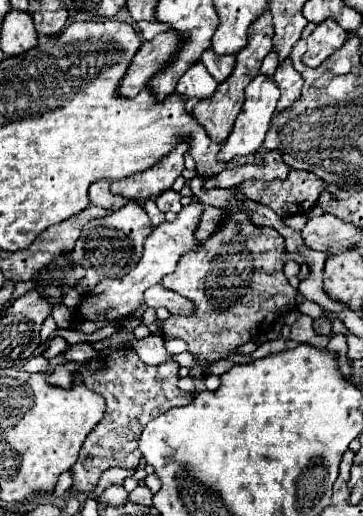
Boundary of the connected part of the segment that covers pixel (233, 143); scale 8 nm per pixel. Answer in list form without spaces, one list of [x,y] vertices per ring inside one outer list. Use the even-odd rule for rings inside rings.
[[[259,74],[257,78],[251,80],[251,84],[245,90],[245,104],[243,104],[239,116],[237,116],[233,132],[229,134],[227,142],[223,144],[223,148],[219,152],[219,162],[231,162],[233,158],[253,154],[253,152],[257,152],[261,148],[261,144],[265,140],[265,134],[269,130],[269,122],[271,122],[271,116],[275,112],[277,100],[279,100],[279,88],[273,82],[273,78],[267,78],[267,76]]]

